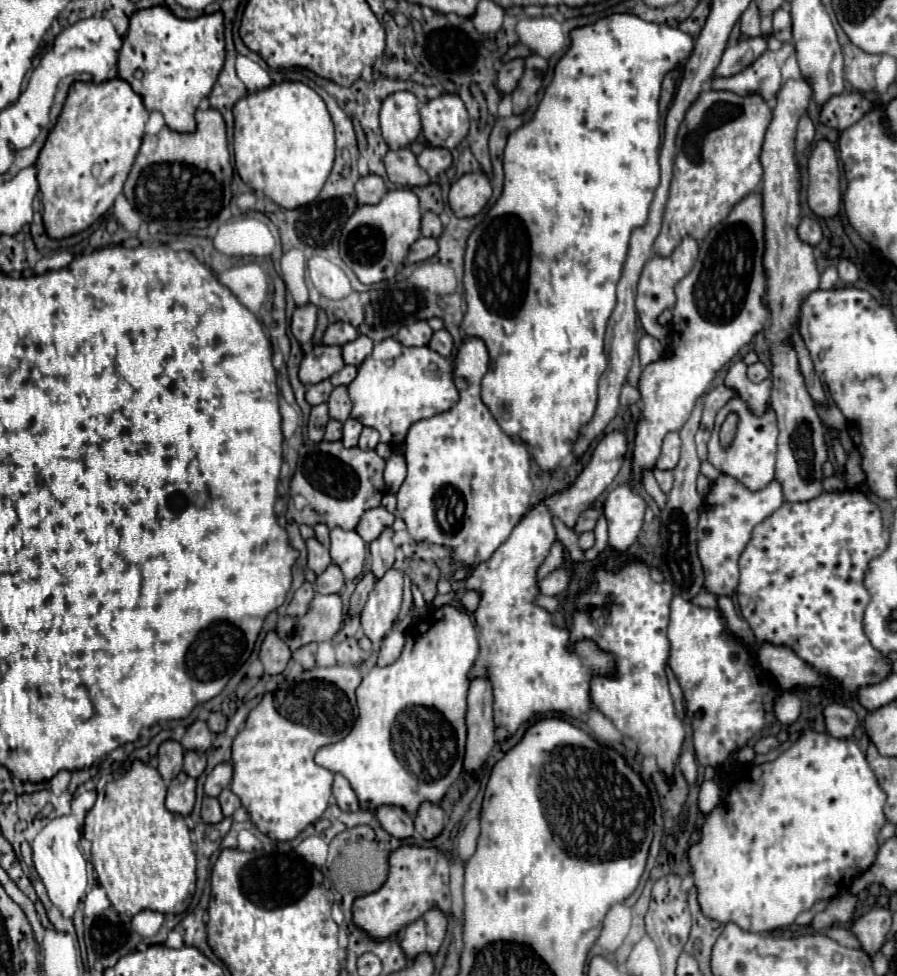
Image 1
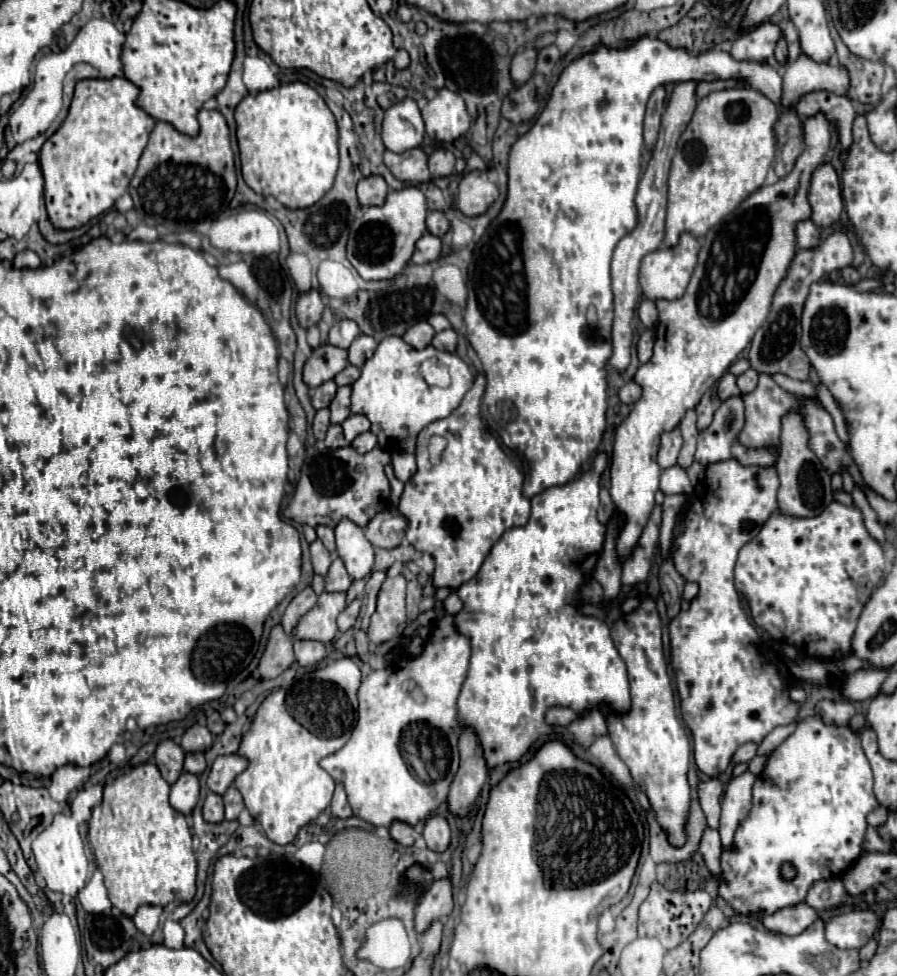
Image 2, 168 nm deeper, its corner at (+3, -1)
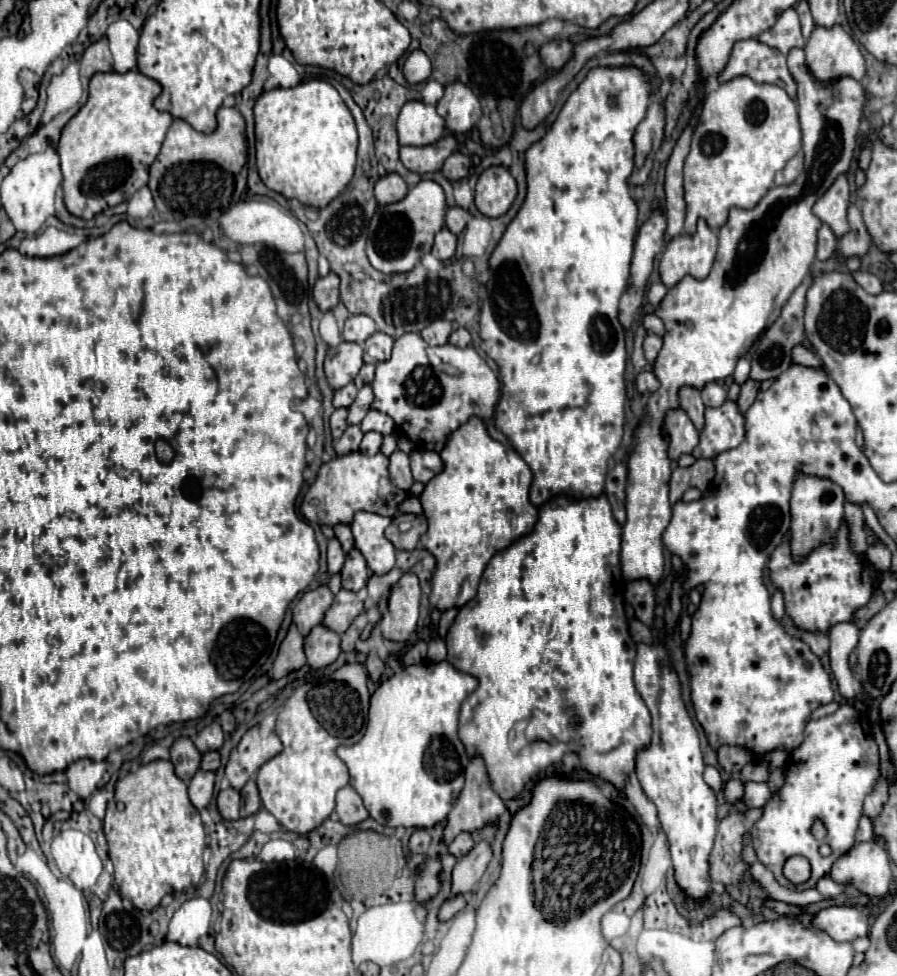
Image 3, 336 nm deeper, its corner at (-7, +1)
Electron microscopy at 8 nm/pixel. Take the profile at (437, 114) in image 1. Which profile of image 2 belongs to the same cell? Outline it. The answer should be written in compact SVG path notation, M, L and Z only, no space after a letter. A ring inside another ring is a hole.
M441 88L437 92L437 96L425 106L425 112L421 110L421 116L425 116L425 132L429 136L433 136L435 140L439 140L439 142L453 142L453 140L457 140L459 136L463 136L469 130L469 122L471 122L463 98L459 94L447 90L447 88Z

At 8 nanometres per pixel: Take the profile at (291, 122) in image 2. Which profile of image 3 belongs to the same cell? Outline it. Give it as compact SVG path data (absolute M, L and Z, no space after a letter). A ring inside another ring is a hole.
M309 80L295 88L263 92L253 110L257 170L267 188L315 208L325 208L345 190L355 170L357 128L343 98L329 82Z

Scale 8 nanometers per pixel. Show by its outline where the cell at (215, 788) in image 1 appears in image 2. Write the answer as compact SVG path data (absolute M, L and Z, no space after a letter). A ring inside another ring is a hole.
M229 754L229 756L219 756L213 762L213 768L207 778L207 786L215 794L223 794L227 786L233 784L235 776L241 774L247 768L247 760L241 758L239 754Z

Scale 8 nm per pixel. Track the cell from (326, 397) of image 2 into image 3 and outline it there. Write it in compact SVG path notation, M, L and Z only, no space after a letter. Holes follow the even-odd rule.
M351 382L351 384L347 384L347 386L339 388L339 390L335 390L333 404L335 404L335 408L341 408L341 406L345 406L345 408L347 408L347 406L351 406L351 404L353 404L355 396L357 396L357 388L355 388L355 384Z

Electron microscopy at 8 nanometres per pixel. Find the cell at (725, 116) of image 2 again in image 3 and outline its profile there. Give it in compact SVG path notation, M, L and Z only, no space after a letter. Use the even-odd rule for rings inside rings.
M737 76L723 84L717 90L709 92L703 102L699 122L693 132L691 152L685 160L685 202L687 218L685 232L693 234L697 220L705 218L713 232L727 222L729 210L735 208L753 208L773 186L773 178L785 164L801 152L801 128L797 118L797 104L789 94L775 84L757 84L749 76Z

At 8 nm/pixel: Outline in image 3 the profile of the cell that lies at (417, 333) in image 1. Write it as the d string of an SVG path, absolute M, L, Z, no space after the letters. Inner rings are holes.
M435 320L431 322L423 332L423 340L429 344L429 346L441 346L441 344L447 344L449 336L451 336L451 322L447 320Z

